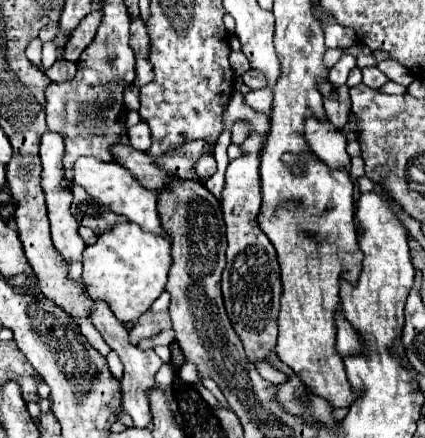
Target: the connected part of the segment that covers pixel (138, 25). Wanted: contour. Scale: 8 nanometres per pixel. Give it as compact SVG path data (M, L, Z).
M138 18L132 22L130 28L130 46L138 60L148 60L148 30L144 28L144 22Z

